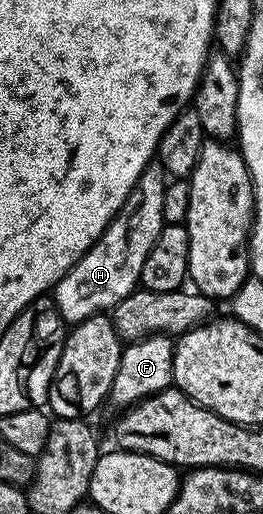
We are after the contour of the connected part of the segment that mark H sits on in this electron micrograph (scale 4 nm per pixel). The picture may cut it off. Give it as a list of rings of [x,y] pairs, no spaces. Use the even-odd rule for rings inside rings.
[[[153,160],[137,180],[133,192],[129,192],[125,204],[119,209],[114,220],[105,228],[103,235],[54,286],[55,307],[64,323],[84,322],[89,316],[110,311],[140,285],[146,257],[167,225],[163,212],[166,183],[165,168],[159,161]]]

